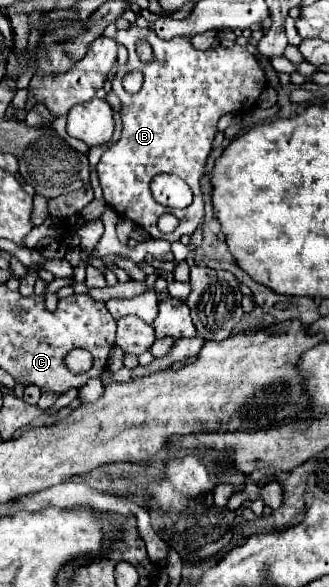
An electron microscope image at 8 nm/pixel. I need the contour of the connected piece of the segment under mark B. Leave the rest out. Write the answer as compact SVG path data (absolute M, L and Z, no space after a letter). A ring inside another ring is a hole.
M136 23L128 29L118 29L116 41L128 49L128 63L112 81L112 91L120 99L124 127L120 141L102 153L98 163L104 199L118 215L124 215L144 227L152 239L178 241L184 233L194 233L204 219L200 177L204 173L214 135L218 133L216 123L226 113L246 113L254 109L266 87L264 69L246 47L234 45L200 51L192 47L188 37L160 41L152 27L138 27ZM140 39L150 41L154 49L152 63L140 61L136 53L136 43ZM132 69L142 69L144 73L144 85L138 93L126 93L122 87L122 77ZM158 173L174 173L182 177L194 193L194 203L186 209L168 209L156 203L150 193L150 181ZM162 213L172 213L180 219L180 225L170 235L160 233L156 227Z

